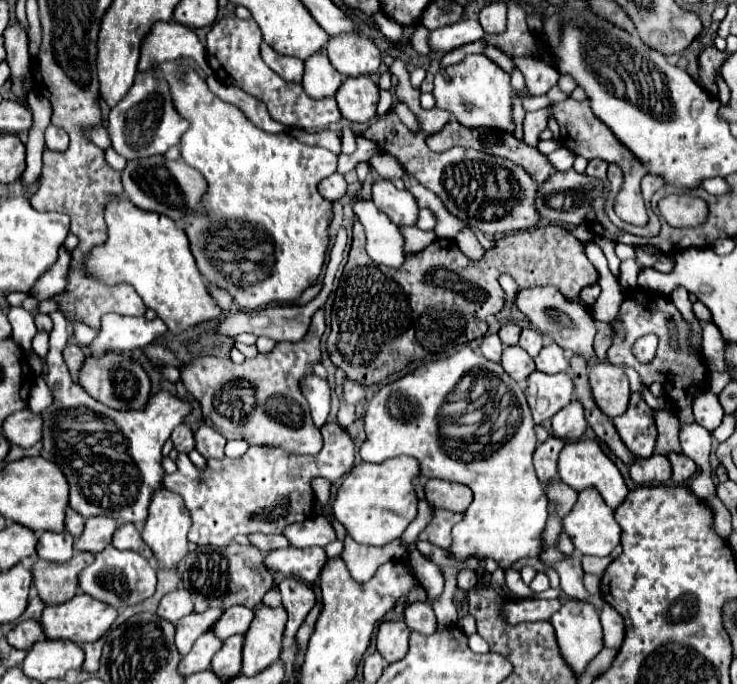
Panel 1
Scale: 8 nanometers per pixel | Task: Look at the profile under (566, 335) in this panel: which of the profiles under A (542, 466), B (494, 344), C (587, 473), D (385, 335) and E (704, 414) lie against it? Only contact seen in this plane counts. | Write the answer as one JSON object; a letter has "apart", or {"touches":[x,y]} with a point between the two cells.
{"A":"apart","B":"apart","C":"apart","D":{"touches":[549,285]},"E":"apart"}

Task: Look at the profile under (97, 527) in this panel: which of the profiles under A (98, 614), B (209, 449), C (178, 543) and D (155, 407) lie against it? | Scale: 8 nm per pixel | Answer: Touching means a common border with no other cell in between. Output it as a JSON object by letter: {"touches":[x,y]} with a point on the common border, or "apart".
{"A":"apart","B":"apart","C":"apart","D":{"touches":[103,515]}}

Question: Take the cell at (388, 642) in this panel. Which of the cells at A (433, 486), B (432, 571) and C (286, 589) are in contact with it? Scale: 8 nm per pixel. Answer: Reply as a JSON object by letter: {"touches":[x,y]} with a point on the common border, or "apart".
{"A":"apart","B":"apart","C":"apart"}

